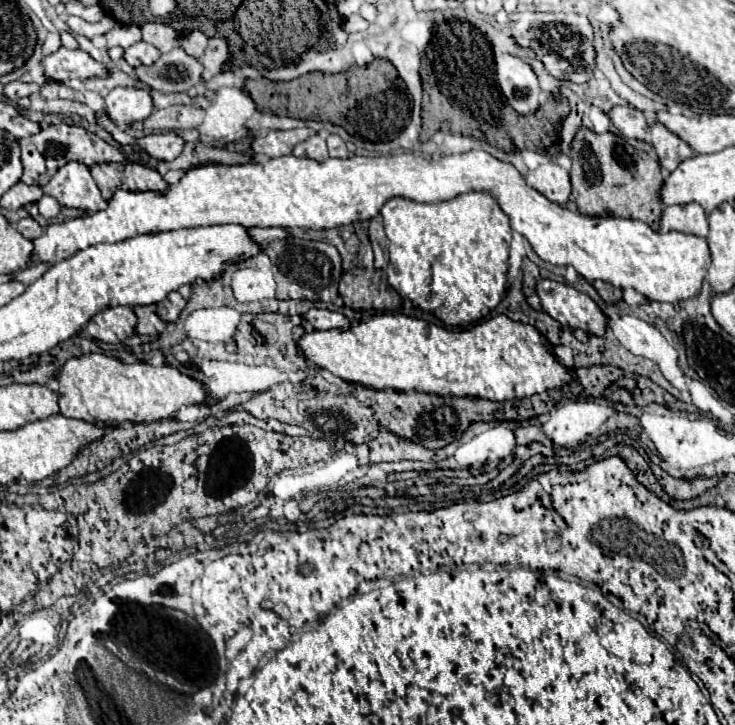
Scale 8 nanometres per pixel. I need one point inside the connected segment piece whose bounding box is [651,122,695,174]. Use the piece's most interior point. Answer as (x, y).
(670, 150)

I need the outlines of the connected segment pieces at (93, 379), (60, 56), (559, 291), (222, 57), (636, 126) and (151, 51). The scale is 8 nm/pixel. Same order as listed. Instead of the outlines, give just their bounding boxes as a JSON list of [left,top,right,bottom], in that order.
[[57,354,209,424],[43,46,109,82],[537,280,607,336],[201,38,229,84],[605,106,649,140],[125,42,159,68]]

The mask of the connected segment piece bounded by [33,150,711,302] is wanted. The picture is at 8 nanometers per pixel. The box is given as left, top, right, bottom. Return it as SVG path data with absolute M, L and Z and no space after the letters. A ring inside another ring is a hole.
M471 150L457 156L445 156L439 162L429 162L421 156L413 154L397 154L397 156L379 156L379 158L365 158L365 156L351 156L347 160L341 158L327 158L325 162L315 162L309 158L297 156L281 156L269 158L267 162L247 162L247 164L203 164L191 168L181 182L171 184L167 194L157 192L123 192L117 190L115 196L109 200L107 210L97 214L87 214L71 219L63 224L51 224L41 238L33 240L37 262L59 262L73 256L77 250L86 249L99 242L121 242L145 232L165 232L165 230L179 230L187 226L213 226L213 224L241 224L241 226L281 226L281 228L311 228L311 230L325 230L335 226L353 224L357 220L371 220L379 214L381 206L395 198L407 198L415 202L435 204L453 200L467 192L487 192L491 194L499 208L509 216L509 224L515 232L525 236L537 256L557 266L573 266L579 274L589 280L603 280L613 284L615 288L633 288L649 300L657 302L677 302L695 298L701 290L703 278L711 266L711 250L705 238L681 232L653 232L641 220L625 220L625 218L591 218L579 212L571 212L549 202L541 192L529 188L523 176L517 172L515 166L493 158L483 150Z

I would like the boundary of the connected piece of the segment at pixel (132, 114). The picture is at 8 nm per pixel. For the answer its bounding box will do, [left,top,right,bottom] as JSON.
[105,88,153,126]

